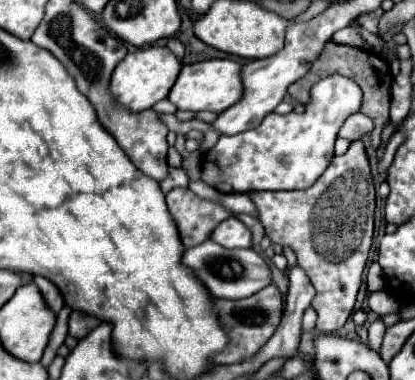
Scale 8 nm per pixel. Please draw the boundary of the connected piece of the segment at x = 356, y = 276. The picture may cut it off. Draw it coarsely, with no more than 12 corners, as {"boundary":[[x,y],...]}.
{"boundary":[[363,141],[303,191],[251,191],[315,287],[317,329],[353,311],[373,237]]}

